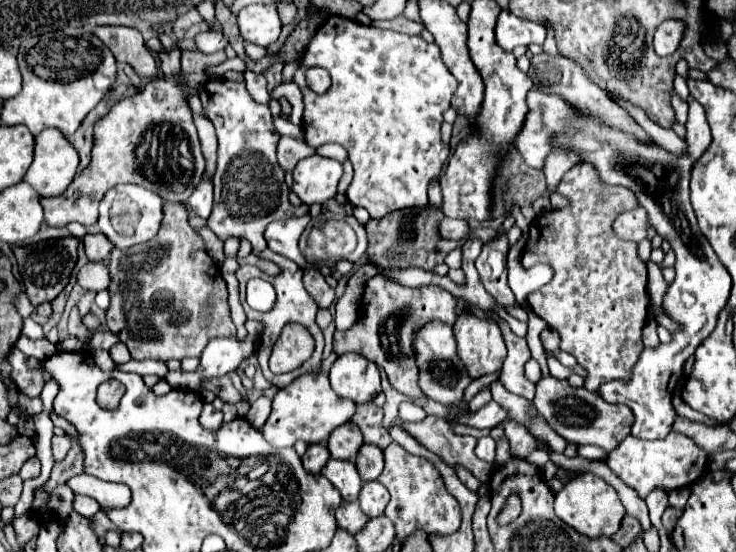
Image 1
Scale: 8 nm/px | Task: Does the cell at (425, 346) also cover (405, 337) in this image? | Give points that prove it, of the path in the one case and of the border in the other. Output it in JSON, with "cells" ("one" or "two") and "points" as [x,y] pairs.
{"cells":"two","points":[[426,396],[419,385],[419,366],[415,351],[416,334],[425,325],[433,321],[442,321],[451,325]]}

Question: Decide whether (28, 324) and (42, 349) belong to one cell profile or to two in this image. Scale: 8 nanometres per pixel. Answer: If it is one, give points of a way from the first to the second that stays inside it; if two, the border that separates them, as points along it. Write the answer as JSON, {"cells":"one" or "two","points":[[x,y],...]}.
{"cells":"two","points":[[21,337],[31,338],[34,340],[39,340],[44,337]]}

